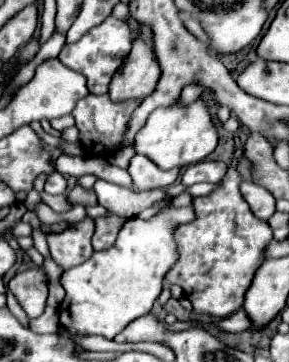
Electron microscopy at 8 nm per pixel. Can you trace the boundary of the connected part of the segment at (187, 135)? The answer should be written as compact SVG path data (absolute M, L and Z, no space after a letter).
M199 97L189 105L181 105L175 101L169 107L159 107L153 111L145 123L145 127L135 135L135 153L147 155L161 169L187 167L197 161L203 161L217 147L217 129L209 115L209 105Z

